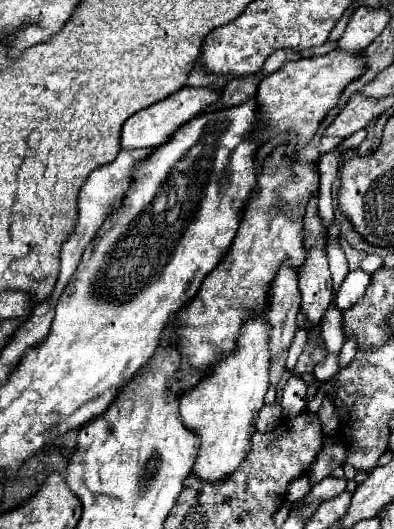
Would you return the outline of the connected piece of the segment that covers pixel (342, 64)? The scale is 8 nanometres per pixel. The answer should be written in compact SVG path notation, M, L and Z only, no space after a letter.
M334 49L326 55L288 61L288 65L282 65L282 69L264 77L256 95L260 101L260 113L264 115L260 127L266 127L260 129L262 139L268 141L272 135L292 131L298 135L298 145L306 145L318 131L318 125L324 121L324 117L338 105L340 93L346 89L346 85L360 77L360 69L364 69L364 61L360 61L360 57L362 55Z

